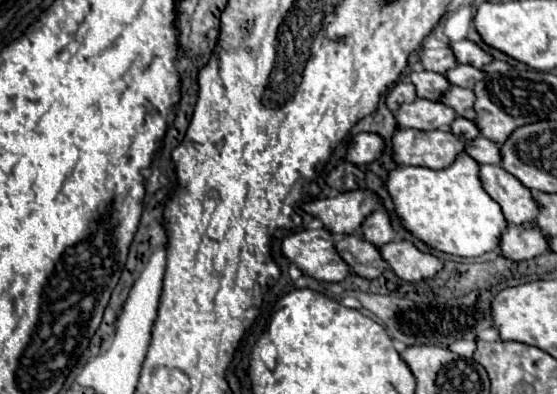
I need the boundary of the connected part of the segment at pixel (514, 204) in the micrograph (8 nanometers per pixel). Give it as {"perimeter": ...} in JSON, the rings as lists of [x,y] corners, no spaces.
{"perimeter":[[[481,166],[481,180],[487,194],[503,208],[507,222],[523,224],[535,220],[539,214],[539,204],[535,202],[531,190],[501,166]]]}

